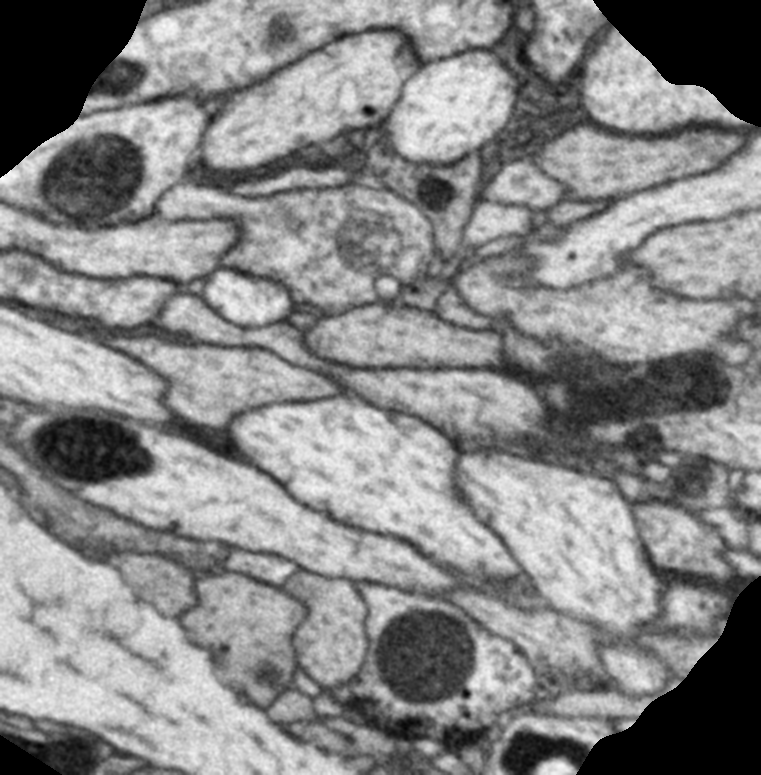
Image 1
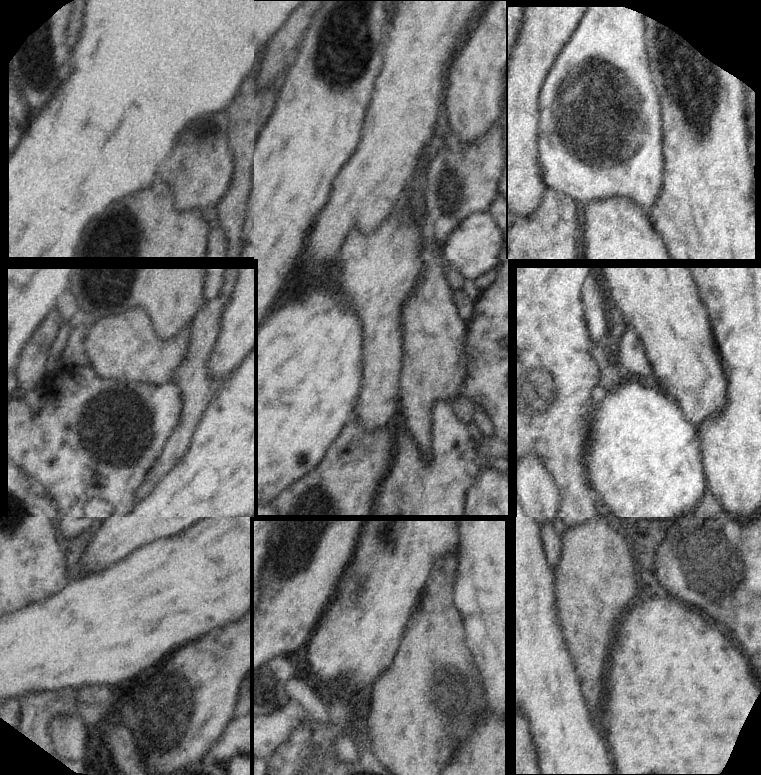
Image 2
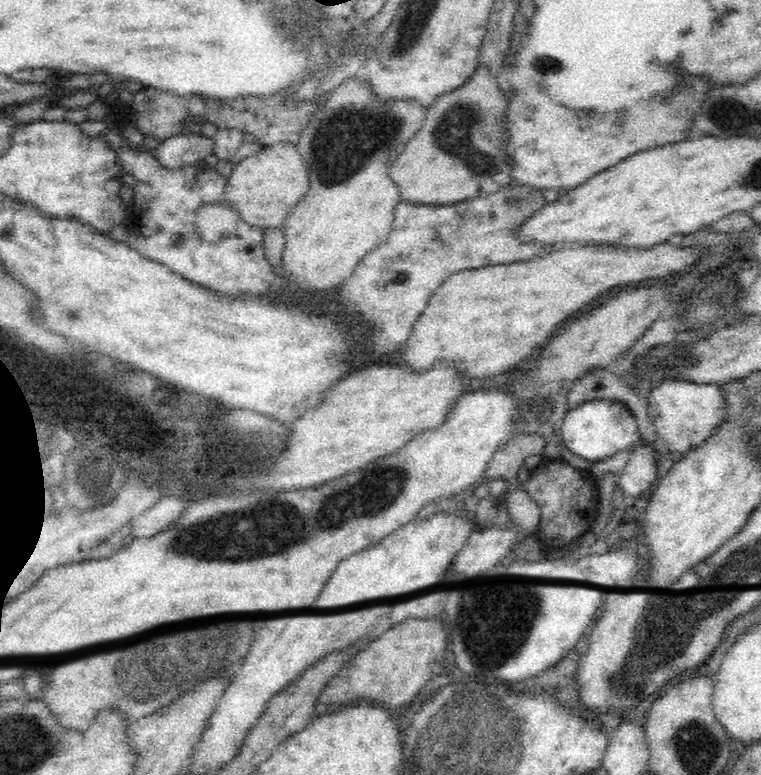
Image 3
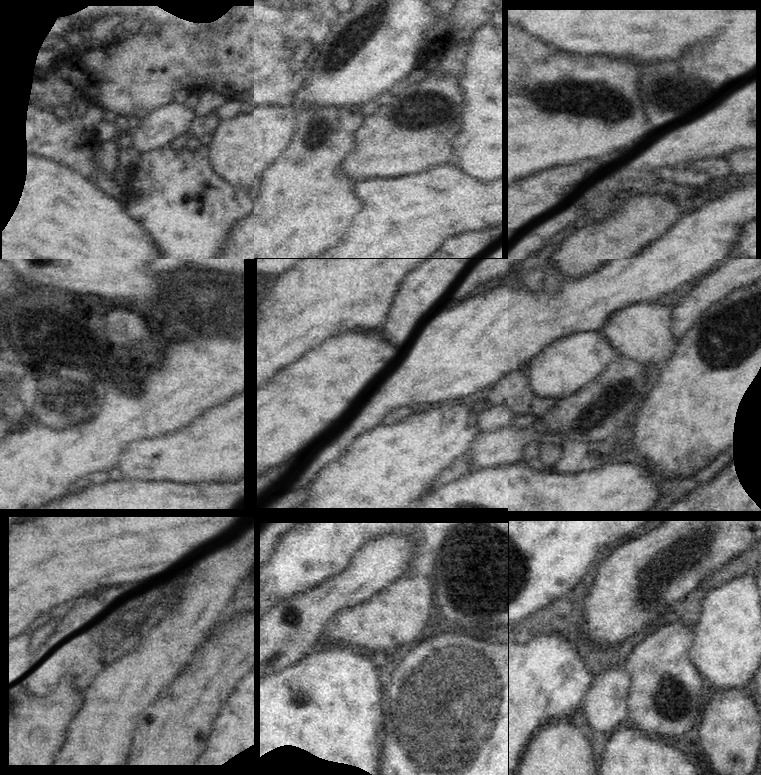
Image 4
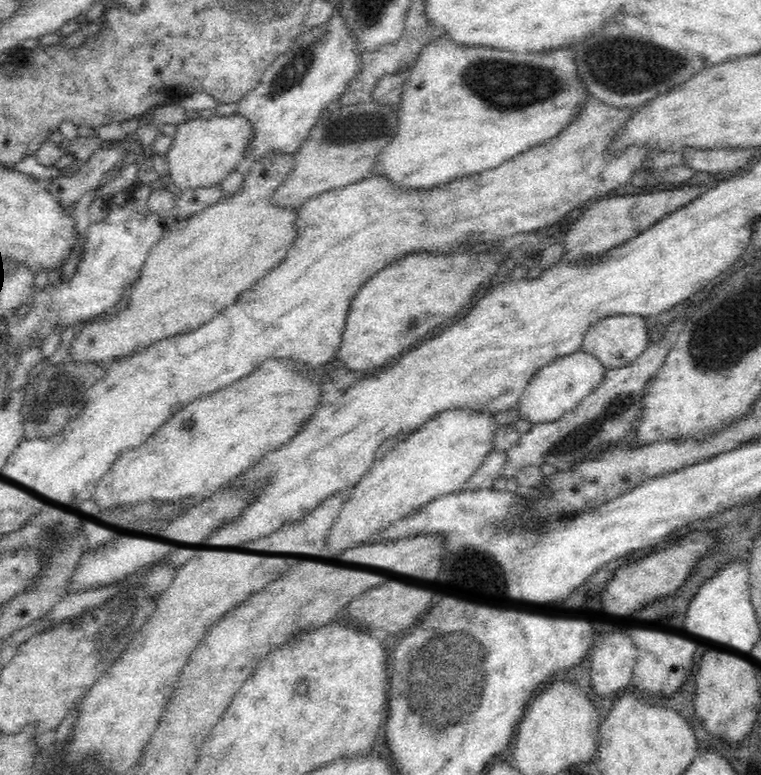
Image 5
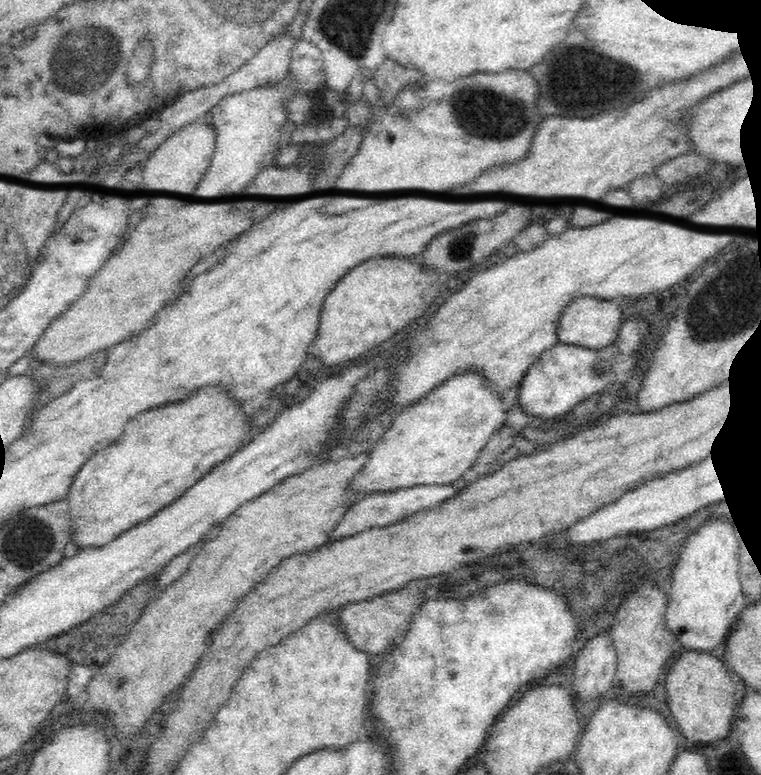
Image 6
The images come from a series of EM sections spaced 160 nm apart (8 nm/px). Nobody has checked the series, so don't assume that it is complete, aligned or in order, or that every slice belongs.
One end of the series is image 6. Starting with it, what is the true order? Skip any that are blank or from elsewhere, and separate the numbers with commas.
6, 5, 4, 3, 2, 1

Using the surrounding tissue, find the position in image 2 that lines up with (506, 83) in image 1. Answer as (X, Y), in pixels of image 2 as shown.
(684, 530)

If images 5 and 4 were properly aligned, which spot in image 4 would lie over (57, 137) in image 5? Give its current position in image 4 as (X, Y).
(89, 126)

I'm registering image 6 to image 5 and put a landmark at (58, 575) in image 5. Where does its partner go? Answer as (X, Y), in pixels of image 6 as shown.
(38, 590)

